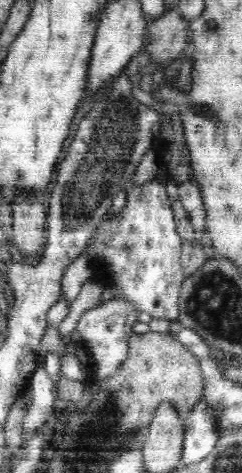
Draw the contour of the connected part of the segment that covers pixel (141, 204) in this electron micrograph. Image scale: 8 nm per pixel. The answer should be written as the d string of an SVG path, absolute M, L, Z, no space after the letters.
M146 178L141 184L131 184L126 188L126 204L119 214L112 220L103 218L97 226L97 231L88 241L88 255L90 255L93 280L96 280L97 272L104 270L113 279L112 287L117 289L116 297L126 299L135 306L136 311L146 311L153 318L165 318L177 320L180 314L179 296L181 285L186 275L180 261L182 251L182 239L177 234L177 227L173 220L171 202L165 190L165 184L157 179Z

